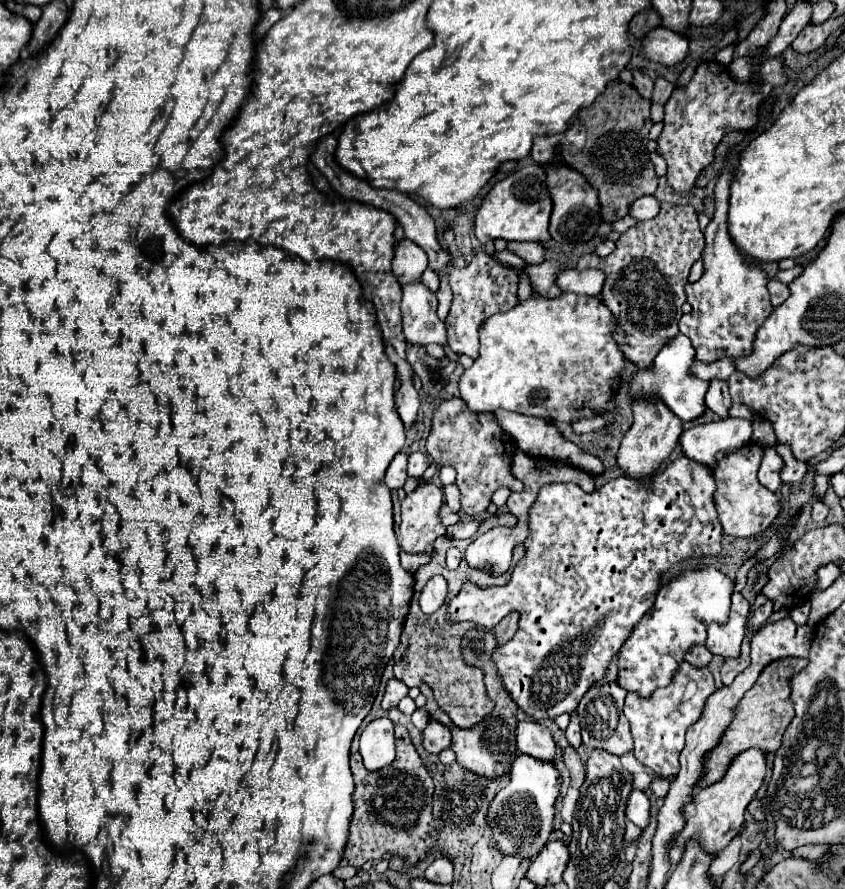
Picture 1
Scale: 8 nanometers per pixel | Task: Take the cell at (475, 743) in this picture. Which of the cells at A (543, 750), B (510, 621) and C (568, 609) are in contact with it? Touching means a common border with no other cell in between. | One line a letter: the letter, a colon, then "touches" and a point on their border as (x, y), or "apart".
A: touches (515, 736)
B: touches (495, 637)
C: touches (501, 681)

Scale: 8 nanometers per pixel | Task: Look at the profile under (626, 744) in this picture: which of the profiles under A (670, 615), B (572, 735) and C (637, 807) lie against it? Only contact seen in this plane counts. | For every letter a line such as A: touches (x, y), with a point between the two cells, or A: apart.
A: touches (621, 686)
B: touches (580, 728)
C: apart

